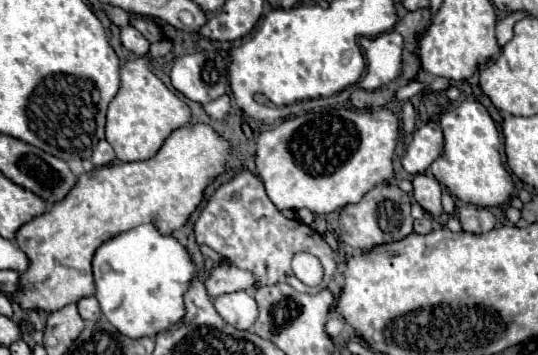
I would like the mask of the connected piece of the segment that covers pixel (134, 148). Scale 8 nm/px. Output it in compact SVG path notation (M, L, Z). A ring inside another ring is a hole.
M146 59L128 61L120 67L120 89L106 113L106 141L120 161L144 161L154 157L164 139L190 120L190 107L148 69Z

